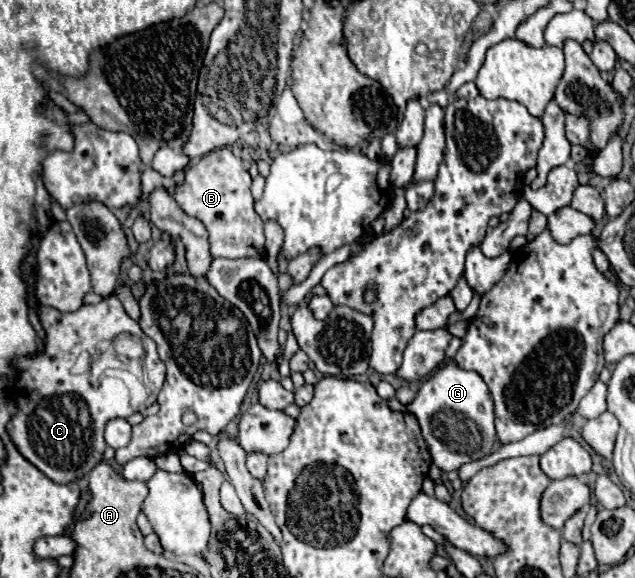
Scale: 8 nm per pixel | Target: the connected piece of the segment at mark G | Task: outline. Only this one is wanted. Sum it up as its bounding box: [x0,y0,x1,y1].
[406,363,496,471]

